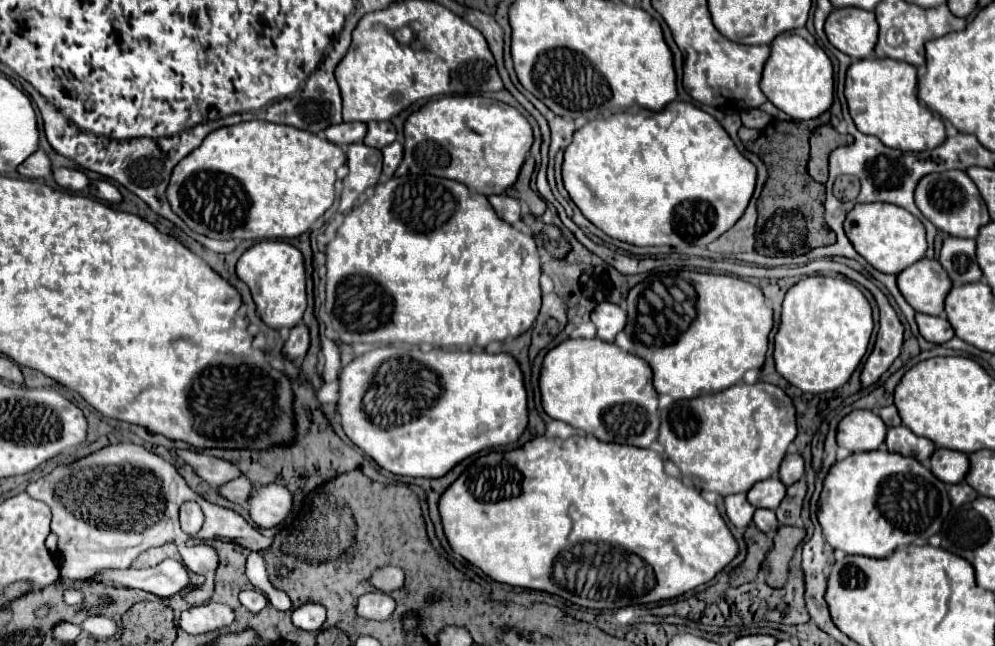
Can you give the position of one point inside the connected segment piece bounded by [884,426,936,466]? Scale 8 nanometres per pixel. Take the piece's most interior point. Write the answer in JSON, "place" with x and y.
{"place":[900,440]}

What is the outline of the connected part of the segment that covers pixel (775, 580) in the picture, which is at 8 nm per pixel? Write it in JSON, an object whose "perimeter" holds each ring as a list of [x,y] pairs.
{"perimeter":[[[780,526],[778,528],[778,532],[774,536],[774,544],[764,558],[768,586],[782,588],[786,584],[788,562],[794,556],[794,550],[804,536],[806,536],[804,528],[794,528],[794,526]]]}

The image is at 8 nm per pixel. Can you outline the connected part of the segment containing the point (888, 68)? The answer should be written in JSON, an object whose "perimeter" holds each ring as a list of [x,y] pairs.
{"perimeter":[[[890,58],[854,60],[846,70],[844,96],[850,116],[862,134],[876,136],[888,148],[932,150],[946,138],[944,124],[916,98],[916,68]]]}

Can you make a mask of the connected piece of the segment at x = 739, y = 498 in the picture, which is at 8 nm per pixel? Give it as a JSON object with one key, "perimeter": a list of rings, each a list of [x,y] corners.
{"perimeter":[[[734,494],[734,496],[726,496],[724,498],[724,508],[726,508],[726,516],[728,520],[738,528],[744,530],[754,514],[754,506],[746,500],[746,494]]]}

